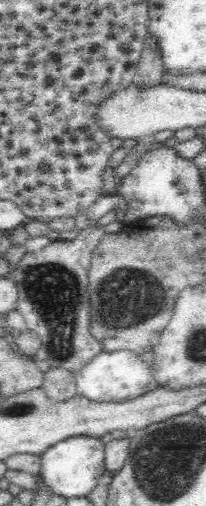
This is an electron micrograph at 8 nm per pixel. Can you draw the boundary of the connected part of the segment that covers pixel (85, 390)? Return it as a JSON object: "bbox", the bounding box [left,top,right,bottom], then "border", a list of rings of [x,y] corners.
{"bbox":[76,351,153,403],"border":[[[102,351],[76,373],[76,381],[78,395],[93,402],[120,403],[145,394],[153,377],[150,364],[142,360],[141,354],[132,351]]]}

